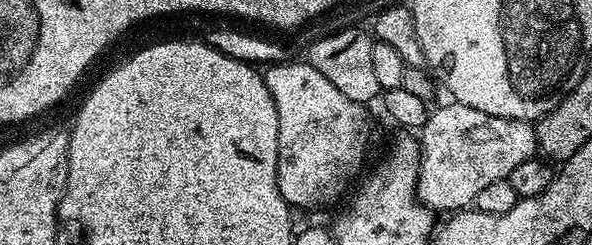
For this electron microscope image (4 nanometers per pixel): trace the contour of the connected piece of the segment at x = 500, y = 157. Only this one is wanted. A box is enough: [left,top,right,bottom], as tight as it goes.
[418,103,539,214]

